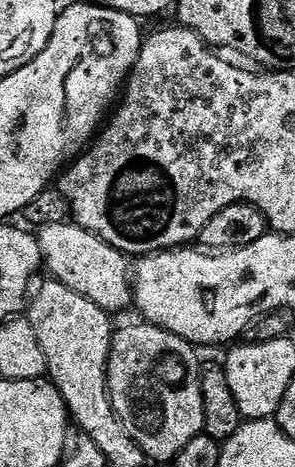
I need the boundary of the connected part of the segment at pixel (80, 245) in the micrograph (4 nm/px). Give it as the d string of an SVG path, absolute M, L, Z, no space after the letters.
M70 220L40 225L37 236L43 265L54 280L77 291L77 295L85 295L85 299L93 299L93 303L97 303L97 307L104 309L108 315L116 315L126 305L132 304L133 273L129 268L128 254Z

